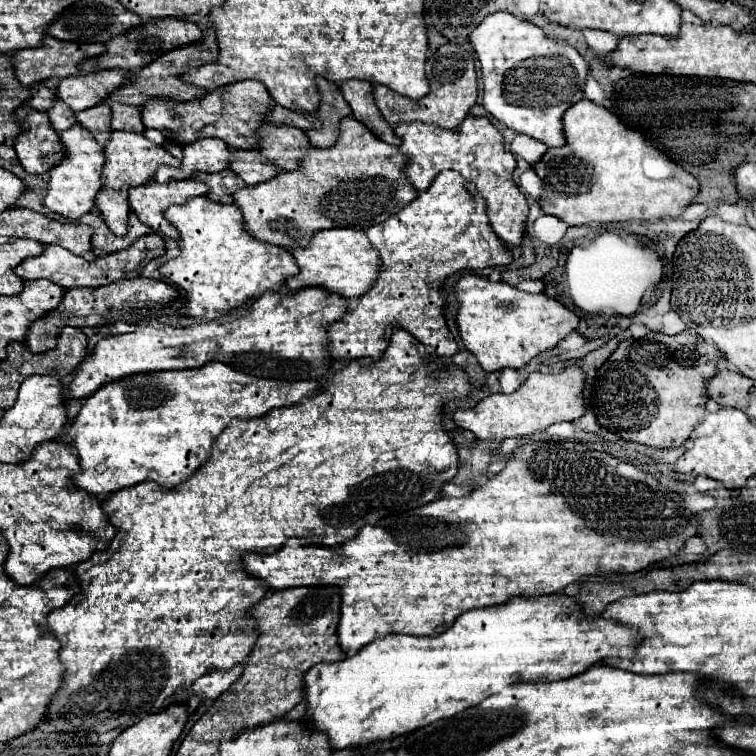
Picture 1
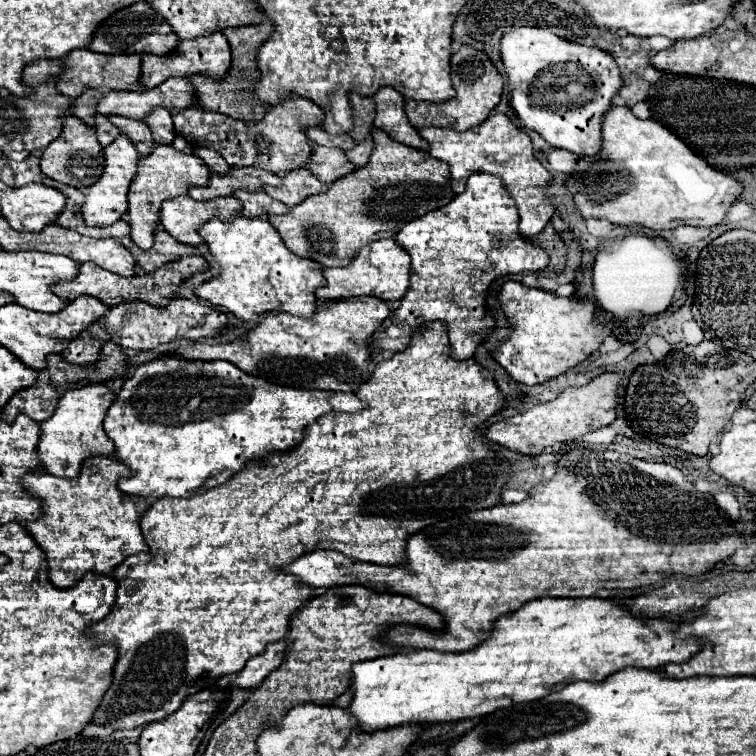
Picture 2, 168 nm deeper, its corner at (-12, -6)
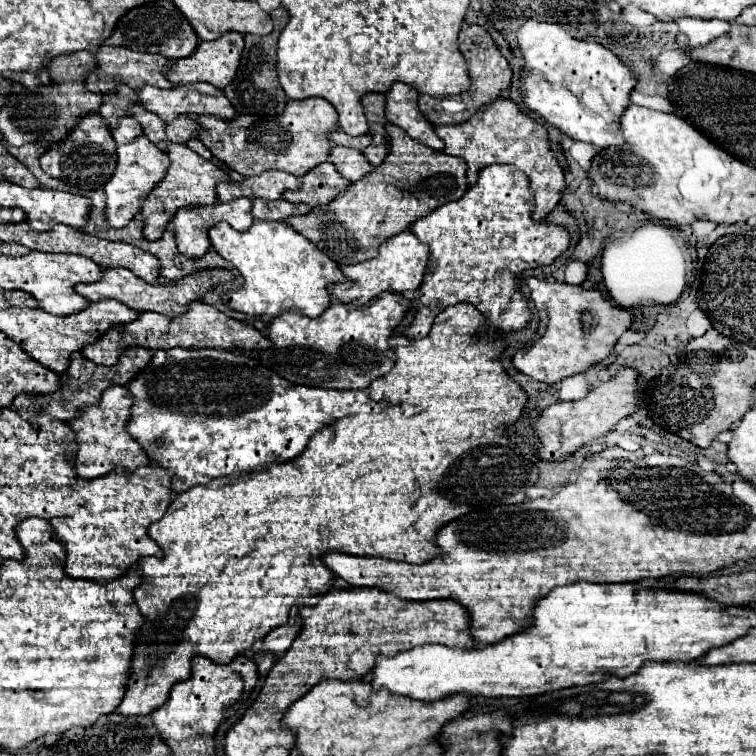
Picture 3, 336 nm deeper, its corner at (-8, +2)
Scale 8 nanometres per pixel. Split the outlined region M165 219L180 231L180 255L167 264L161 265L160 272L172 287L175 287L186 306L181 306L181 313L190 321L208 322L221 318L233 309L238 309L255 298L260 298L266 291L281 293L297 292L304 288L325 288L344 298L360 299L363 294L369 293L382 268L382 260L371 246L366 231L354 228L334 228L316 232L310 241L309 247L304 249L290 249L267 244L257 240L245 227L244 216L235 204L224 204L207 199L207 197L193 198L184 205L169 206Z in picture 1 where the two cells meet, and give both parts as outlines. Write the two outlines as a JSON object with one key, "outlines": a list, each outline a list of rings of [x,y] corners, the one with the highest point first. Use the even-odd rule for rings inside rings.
{"outlines":[[[[193,198],[184,205],[169,206],[165,219],[180,231],[180,255],[167,264],[161,265],[160,272],[172,287],[175,287],[186,306],[181,306],[181,313],[190,321],[208,322],[221,318],[233,309],[238,309],[255,298],[260,298],[266,291],[284,292],[285,283],[291,276],[300,273],[298,263],[288,248],[267,244],[257,240],[245,227],[244,216],[235,204],[224,204],[207,199]]],[[[334,228],[316,232],[310,241],[309,247],[292,249],[292,256],[298,263],[300,273],[286,280],[286,292],[297,292],[304,288],[325,288],[344,298],[360,299],[363,294],[369,293],[382,268],[382,260],[371,246],[366,231],[354,228]]]]}

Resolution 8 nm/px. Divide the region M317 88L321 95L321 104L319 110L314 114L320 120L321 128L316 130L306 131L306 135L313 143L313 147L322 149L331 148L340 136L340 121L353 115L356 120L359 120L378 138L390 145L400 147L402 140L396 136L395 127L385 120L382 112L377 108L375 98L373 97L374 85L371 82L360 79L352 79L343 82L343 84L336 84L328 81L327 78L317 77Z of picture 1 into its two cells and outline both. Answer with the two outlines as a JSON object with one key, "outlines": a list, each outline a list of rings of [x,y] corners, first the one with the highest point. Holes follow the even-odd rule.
{"outlines":[[[[317,77],[317,88],[321,95],[319,110],[314,114],[320,120],[321,128],[306,131],[313,147],[331,148],[340,136],[340,121],[353,115],[352,107],[344,99],[339,84]]],[[[352,79],[339,84],[344,99],[348,101],[354,118],[359,120],[378,138],[390,145],[400,147],[402,140],[396,136],[395,127],[385,120],[377,108],[373,97],[374,85],[360,79]]]]}

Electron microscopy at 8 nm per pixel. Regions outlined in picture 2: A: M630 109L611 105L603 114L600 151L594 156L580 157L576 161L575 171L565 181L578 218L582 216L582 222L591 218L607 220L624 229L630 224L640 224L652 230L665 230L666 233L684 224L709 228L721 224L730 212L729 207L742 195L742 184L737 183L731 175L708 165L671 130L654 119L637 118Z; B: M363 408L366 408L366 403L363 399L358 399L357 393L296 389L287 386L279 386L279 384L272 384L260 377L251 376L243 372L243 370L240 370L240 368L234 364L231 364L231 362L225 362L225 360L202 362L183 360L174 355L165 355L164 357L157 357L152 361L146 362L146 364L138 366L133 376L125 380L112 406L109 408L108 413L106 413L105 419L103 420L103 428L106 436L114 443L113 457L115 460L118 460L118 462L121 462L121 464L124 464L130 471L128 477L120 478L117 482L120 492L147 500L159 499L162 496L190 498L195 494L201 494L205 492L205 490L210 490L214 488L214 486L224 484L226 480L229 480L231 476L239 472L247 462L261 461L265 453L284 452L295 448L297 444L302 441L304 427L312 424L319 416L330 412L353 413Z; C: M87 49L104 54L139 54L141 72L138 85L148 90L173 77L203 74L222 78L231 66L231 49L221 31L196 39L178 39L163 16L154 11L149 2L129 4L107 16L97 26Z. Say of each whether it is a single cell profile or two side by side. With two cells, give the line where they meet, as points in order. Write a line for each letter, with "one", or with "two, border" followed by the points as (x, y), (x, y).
A: one
B: one
C: two, border (179, 39), (175, 47), (167, 54), (159, 55), (146, 52), (139, 54)

